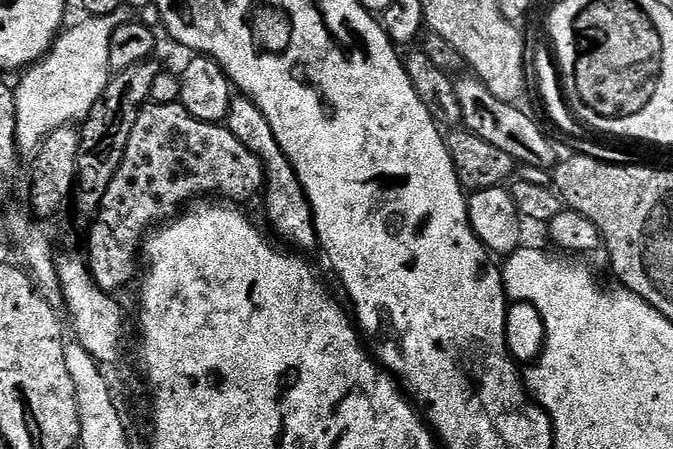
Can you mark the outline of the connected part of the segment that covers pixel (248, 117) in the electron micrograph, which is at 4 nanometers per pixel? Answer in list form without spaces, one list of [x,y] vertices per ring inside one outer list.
[[[251,103],[244,104],[241,108],[232,106],[226,119],[227,127],[240,139],[248,149],[259,156],[266,169],[266,183],[262,189],[264,204],[268,207],[268,220],[288,240],[293,240],[300,248],[317,247],[316,214],[312,210],[312,204],[304,192],[302,182],[298,178],[292,161],[286,158],[286,154],[280,149],[280,143],[274,138],[272,128],[268,124],[267,117],[260,108]]]

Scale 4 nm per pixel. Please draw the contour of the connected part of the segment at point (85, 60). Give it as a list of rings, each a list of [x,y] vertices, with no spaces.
[[[113,16],[87,17],[84,20],[72,30],[67,29],[53,44],[50,53],[35,66],[29,67],[21,75],[25,76],[21,78],[20,85],[15,85],[16,143],[21,153],[35,153],[54,130],[80,122],[76,120],[87,119],[103,99],[104,93],[98,84],[104,83],[112,72],[110,57],[116,20]]]

